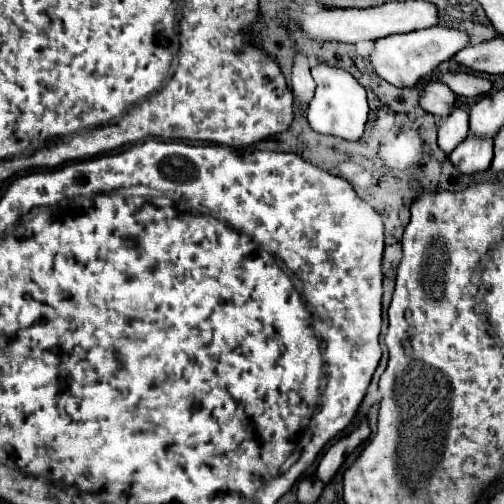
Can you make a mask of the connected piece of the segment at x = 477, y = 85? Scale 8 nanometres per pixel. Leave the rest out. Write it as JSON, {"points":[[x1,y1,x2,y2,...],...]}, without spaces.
{"points":[[449,72,441,76,441,82,447,84,455,94,467,96,467,98,477,98,485,96,493,90,493,84,481,76,465,74,465,72]]}

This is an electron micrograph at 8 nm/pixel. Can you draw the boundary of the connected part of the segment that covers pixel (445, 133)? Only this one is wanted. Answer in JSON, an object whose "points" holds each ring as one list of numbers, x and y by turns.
{"points":[[455,108,447,118,441,120,443,124,439,126,439,148,445,154,451,154,459,142,463,142,469,134,469,114,463,108]]}

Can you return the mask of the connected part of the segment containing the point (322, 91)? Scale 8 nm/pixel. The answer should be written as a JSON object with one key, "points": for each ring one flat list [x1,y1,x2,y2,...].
{"points":[[313,62,311,74,313,74,317,88,315,88,311,106,307,110,309,126,319,134,337,136,337,138,343,138,349,142,359,140,365,130,365,122,367,122,367,114,369,114,367,96,365,96,363,86,349,72,345,72,341,68,329,68,323,62]]}

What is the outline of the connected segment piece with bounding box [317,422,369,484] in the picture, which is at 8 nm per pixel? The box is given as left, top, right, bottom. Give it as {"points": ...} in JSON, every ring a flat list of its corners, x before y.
{"points":[[363,422,359,428,355,428,349,436,343,436,341,440,337,440,325,454,323,458,319,460,319,466,317,466,317,480,321,480,323,484,329,484,337,470,341,468,341,464,345,462,345,458,361,444,369,438,369,424]]}

